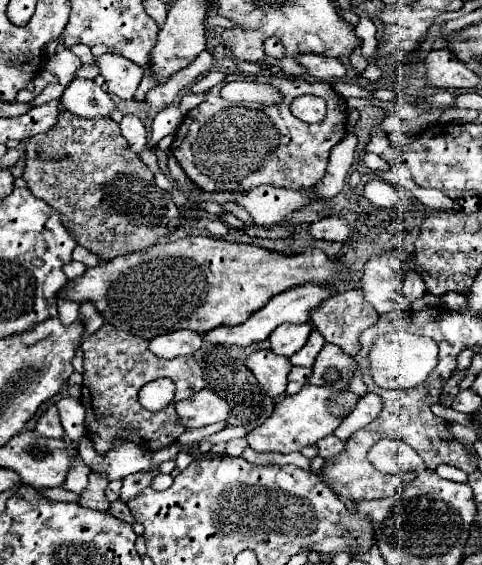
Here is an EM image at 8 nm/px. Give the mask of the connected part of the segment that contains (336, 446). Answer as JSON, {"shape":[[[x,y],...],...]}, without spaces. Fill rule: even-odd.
{"shape":[[[328,435],[328,437],[320,439],[320,441],[316,441],[314,447],[318,449],[318,455],[320,455],[320,457],[328,459],[328,457],[334,457],[336,453],[340,453],[340,451],[344,449],[344,441],[340,441],[340,439],[334,437],[334,435]]]}

